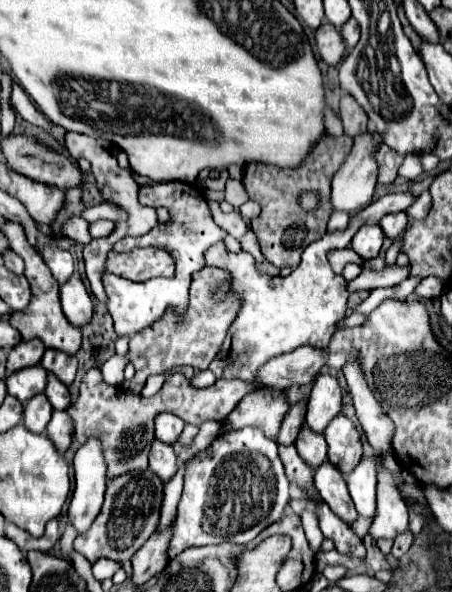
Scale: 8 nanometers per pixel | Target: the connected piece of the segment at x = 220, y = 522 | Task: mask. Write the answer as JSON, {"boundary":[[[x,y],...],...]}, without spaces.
{"boundary":[[[244,427],[218,437],[210,453],[210,457],[198,453],[186,469],[170,557],[188,547],[222,541],[244,545],[276,523],[290,503],[290,481],[278,457],[278,443],[268,439],[260,427]]]}

